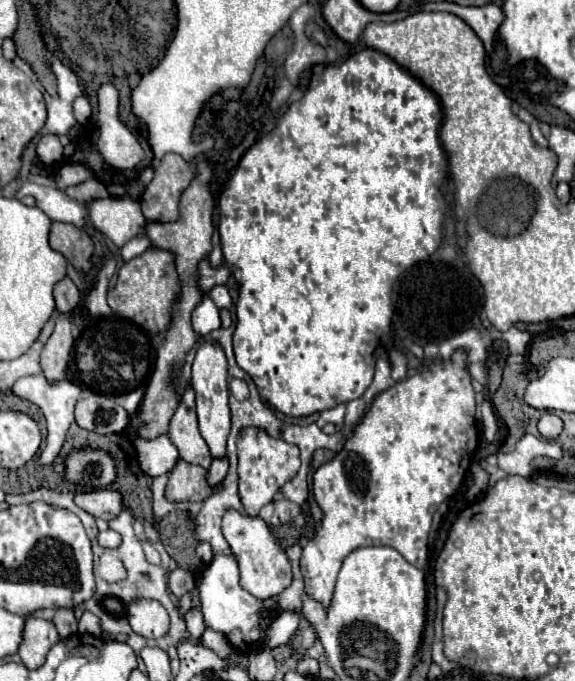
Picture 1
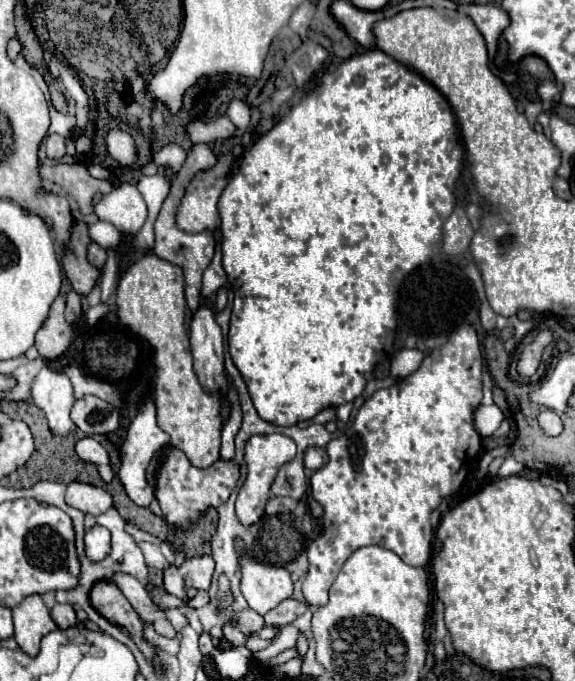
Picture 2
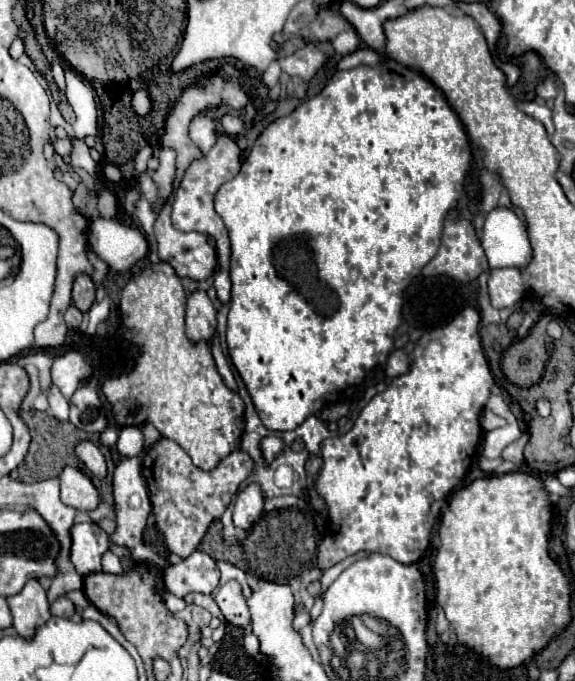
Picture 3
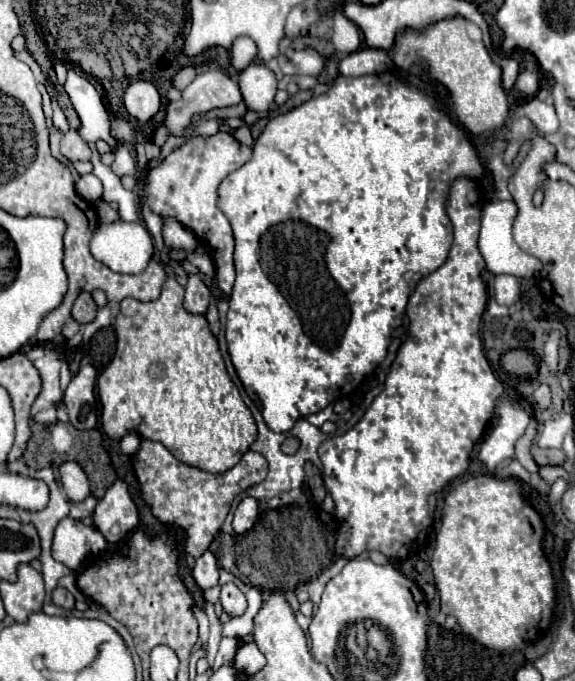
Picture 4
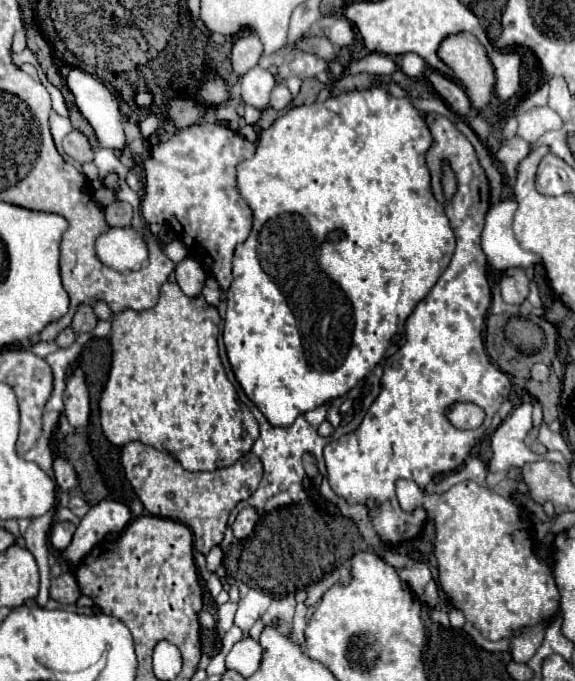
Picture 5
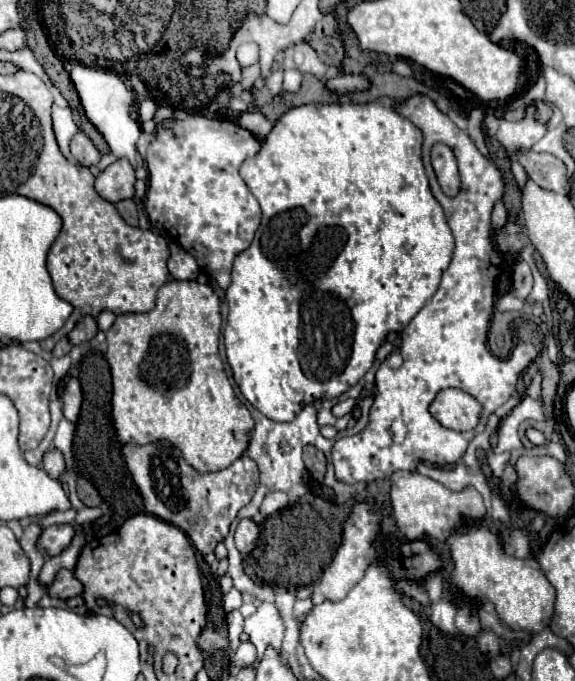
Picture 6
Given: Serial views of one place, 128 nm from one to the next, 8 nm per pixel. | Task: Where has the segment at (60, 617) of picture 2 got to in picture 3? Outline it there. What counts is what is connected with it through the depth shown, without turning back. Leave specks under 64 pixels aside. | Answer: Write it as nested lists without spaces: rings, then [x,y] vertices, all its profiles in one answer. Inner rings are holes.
[[[60,596],[52,606],[50,606],[52,616],[62,616],[62,618],[70,618],[74,614],[74,604],[70,602],[68,596]]]

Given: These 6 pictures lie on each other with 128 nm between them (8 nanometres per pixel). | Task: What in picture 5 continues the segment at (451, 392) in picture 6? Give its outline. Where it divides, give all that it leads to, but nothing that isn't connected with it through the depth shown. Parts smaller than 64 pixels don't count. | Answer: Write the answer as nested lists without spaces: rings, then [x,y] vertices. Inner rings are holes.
[[[456,402],[456,404],[452,404],[452,408],[448,408],[448,420],[456,428],[474,430],[484,422],[484,410],[476,404]]]

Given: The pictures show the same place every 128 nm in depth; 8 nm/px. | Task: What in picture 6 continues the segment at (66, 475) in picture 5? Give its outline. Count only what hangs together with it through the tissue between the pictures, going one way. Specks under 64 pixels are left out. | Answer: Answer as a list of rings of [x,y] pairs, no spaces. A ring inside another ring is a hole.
[[[52,448],[48,452],[44,452],[44,458],[42,458],[42,466],[44,470],[52,476],[52,478],[58,478],[60,472],[64,470],[64,456],[60,450]]]

